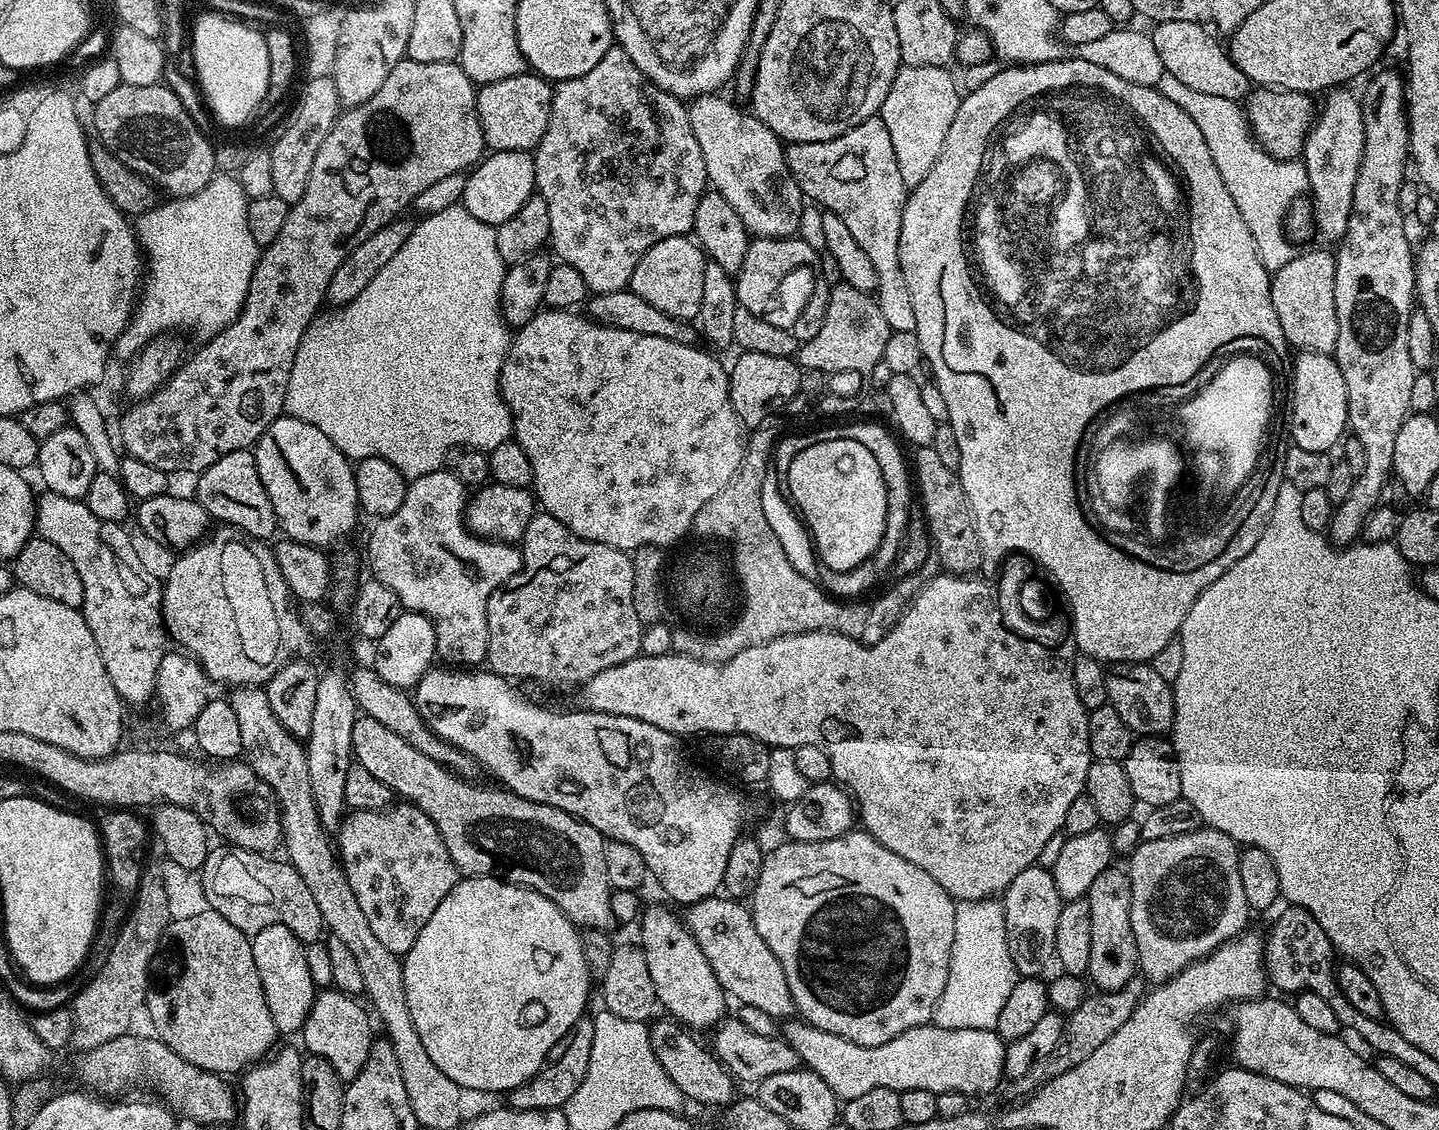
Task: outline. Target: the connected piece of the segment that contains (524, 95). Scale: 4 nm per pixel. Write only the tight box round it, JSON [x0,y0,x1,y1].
[476,70,553,152]

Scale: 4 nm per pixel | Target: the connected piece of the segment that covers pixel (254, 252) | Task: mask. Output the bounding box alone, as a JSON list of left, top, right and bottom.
[114,174,261,358]

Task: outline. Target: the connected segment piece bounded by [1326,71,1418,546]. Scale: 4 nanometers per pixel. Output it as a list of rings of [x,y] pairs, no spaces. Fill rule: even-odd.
[[[1377,71],[1372,81],[1365,86],[1362,91],[1362,130],[1364,131],[1364,145],[1362,146],[1362,162],[1358,166],[1358,182],[1354,182],[1354,202],[1350,210],[1350,222],[1346,226],[1346,234],[1338,242],[1340,249],[1335,249],[1336,273],[1334,274],[1334,306],[1336,307],[1336,317],[1338,318],[1338,342],[1334,358],[1342,370],[1342,378],[1346,378],[1346,394],[1348,395],[1348,428],[1351,435],[1362,442],[1366,453],[1366,466],[1362,466],[1360,472],[1355,473],[1353,489],[1350,490],[1349,497],[1340,504],[1335,505],[1332,520],[1329,522],[1326,532],[1333,544],[1337,546],[1347,546],[1357,543],[1361,539],[1360,531],[1366,522],[1366,518],[1381,503],[1380,495],[1384,492],[1384,487],[1388,484],[1388,479],[1393,479],[1392,463],[1394,462],[1394,442],[1398,438],[1398,430],[1402,422],[1410,415],[1410,390],[1418,369],[1414,362],[1410,362],[1410,350],[1406,346],[1406,326],[1410,322],[1410,314],[1414,310],[1414,297],[1416,295],[1416,265],[1414,263],[1414,248],[1408,245],[1408,232],[1404,229],[1406,213],[1398,206],[1398,190],[1403,186],[1406,173],[1404,167],[1409,167],[1410,153],[1408,151],[1408,114],[1404,107],[1404,86],[1405,77],[1396,72]]]

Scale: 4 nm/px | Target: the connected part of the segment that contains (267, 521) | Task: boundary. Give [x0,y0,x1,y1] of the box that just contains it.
[194,450,278,542]

